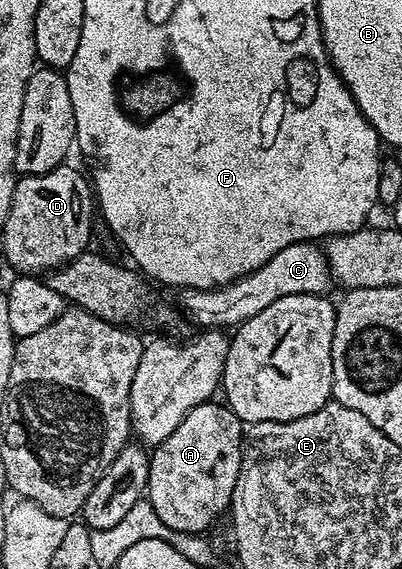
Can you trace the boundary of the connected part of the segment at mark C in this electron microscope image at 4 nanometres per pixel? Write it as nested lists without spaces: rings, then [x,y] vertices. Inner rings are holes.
[[[315,242],[286,245],[282,253],[274,253],[266,265],[254,269],[249,275],[235,279],[212,291],[203,291],[193,287],[179,292],[179,306],[185,316],[200,329],[235,329],[250,321],[254,313],[262,313],[266,305],[274,305],[278,297],[291,295],[324,295],[330,284],[328,261],[323,250]]]

